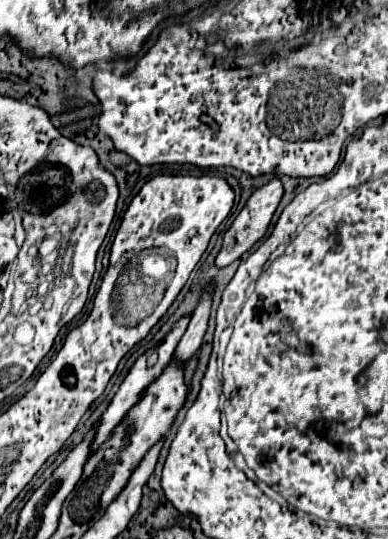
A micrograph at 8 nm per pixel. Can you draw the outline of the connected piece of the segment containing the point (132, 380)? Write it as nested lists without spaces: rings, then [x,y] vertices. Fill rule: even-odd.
[[[183,316],[183,318],[179,318],[175,324],[173,324],[173,328],[169,330],[169,334],[163,338],[163,342],[161,344],[157,344],[155,348],[149,348],[147,352],[143,352],[137,360],[135,360],[135,364],[129,368],[129,372],[127,372],[127,376],[123,378],[123,382],[121,382],[121,386],[119,386],[119,390],[117,390],[117,394],[113,396],[113,400],[111,400],[111,404],[109,404],[109,408],[105,410],[105,414],[103,414],[103,420],[101,420],[101,426],[99,426],[99,430],[97,430],[97,438],[95,438],[95,444],[93,444],[93,450],[97,450],[97,446],[109,436],[109,432],[111,432],[111,428],[135,406],[135,402],[141,398],[141,394],[143,394],[143,390],[147,388],[147,384],[149,382],[153,382],[159,374],[161,374],[161,370],[165,368],[165,364],[169,362],[169,358],[171,358],[171,354],[173,354],[173,350],[175,350],[175,346],[179,344],[179,340],[181,340],[181,336],[183,336],[183,332],[187,330],[187,324],[189,324],[189,316]]]

